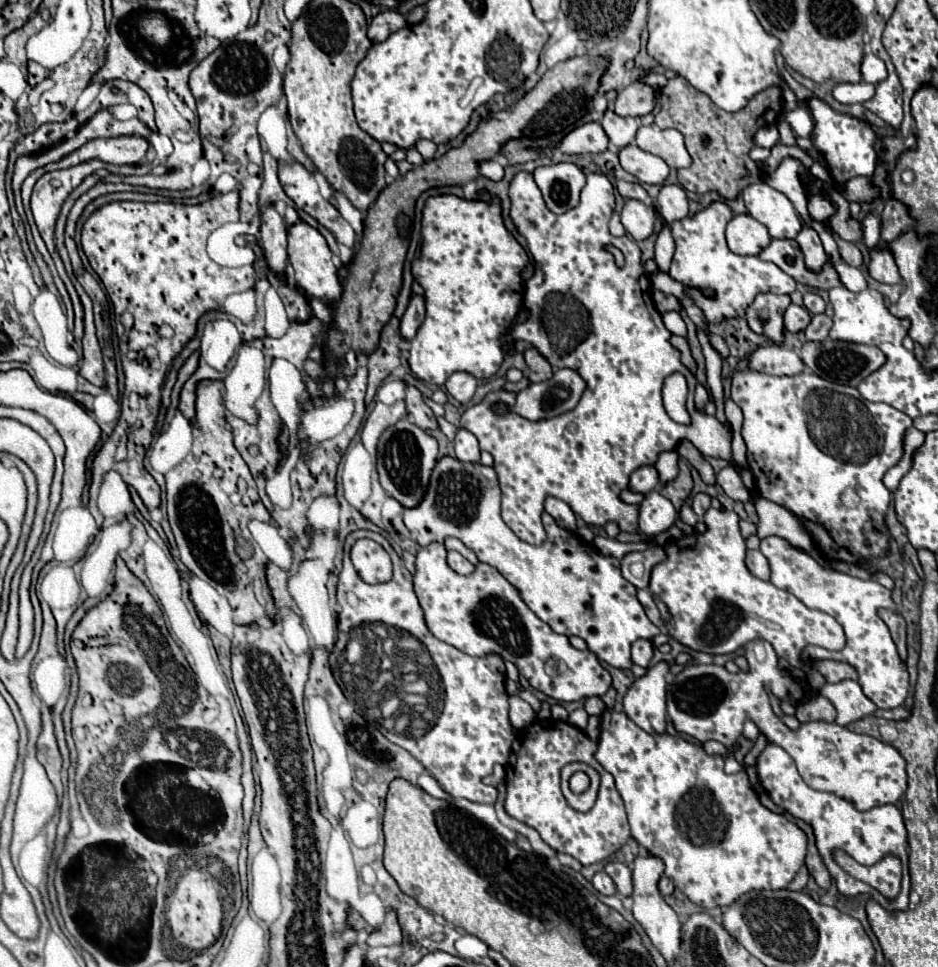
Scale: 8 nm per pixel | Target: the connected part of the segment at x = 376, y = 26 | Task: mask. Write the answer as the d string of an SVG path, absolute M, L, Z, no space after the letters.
M371 21L371 25L369 25L369 39L373 41L373 43L381 43L381 41L385 41L391 33L395 33L395 31L399 31L401 27L405 27L407 23L373 23Z

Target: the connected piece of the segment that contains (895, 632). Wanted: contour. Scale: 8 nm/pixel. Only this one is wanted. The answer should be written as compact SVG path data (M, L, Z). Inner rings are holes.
M879 609L877 615L889 627L891 637L893 637L893 641L897 645L897 653L899 653L901 661L905 661L907 659L907 635L905 635L905 621L903 621L903 617L901 615L895 615L895 613L887 611L887 609Z

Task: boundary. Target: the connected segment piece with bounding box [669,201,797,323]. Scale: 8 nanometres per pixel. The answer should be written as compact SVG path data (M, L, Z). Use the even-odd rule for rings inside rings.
M713 201L693 217L671 223L675 239L675 255L671 261L669 277L685 285L685 295L703 311L707 323L721 323L723 319L745 317L745 309L759 293L787 293L795 291L795 279L781 271L777 265L761 261L759 257L735 255L725 241L725 225L733 211L725 201ZM711 289L715 295L707 297L703 291Z

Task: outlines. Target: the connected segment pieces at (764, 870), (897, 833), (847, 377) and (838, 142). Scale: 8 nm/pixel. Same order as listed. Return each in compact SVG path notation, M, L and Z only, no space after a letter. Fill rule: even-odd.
M605 709L595 759L615 777L629 817L631 835L639 845L663 859L665 875L703 909L729 907L751 889L785 889L805 863L807 835L787 817L769 811L761 803L745 771L727 775L723 771L723 759L705 755L699 745L667 733L649 737L633 721L627 721L625 713Z
M769 743L763 753L757 759L757 769L759 769L759 779L763 783L763 787L769 791L771 799L781 805L787 813L791 813L797 819L803 819L807 823L811 823L815 837L817 837L817 849L823 857L823 863L827 865L831 877L835 877L837 881L837 889L839 893L847 895L847 897L855 897L859 893L869 893L883 909L887 911L903 911L907 909L909 903L909 873L907 873L907 831L903 825L903 817L899 813L899 809L895 805L881 805L875 807L871 811L857 811L851 803L847 803L845 799L833 795L833 793L821 793L811 789L799 775L795 761L779 747ZM835 851L843 851L849 857L853 857L857 863L871 867L875 863L879 863L883 857L893 855L897 859L901 859L903 863L903 883L901 883L901 891L895 899L887 899L883 897L877 889L873 889L871 885L851 877L847 871L843 871L837 861L835 861Z
M807 341L801 349L801 359L809 367L811 373L833 381L833 383L843 383L843 385L853 385L857 387L869 373L875 373L881 365L885 365L887 357L873 345L857 345L857 343L847 343L847 341Z
M811 99L809 101L815 117L815 129L813 129L813 143L823 153L823 157L829 163L829 169L833 177L841 177L841 187L845 185L847 179L857 177L857 175L873 175L875 163L877 163L877 151L873 149L877 137L871 131L867 121L859 121L855 117L837 113L833 107L829 107L825 101Z

